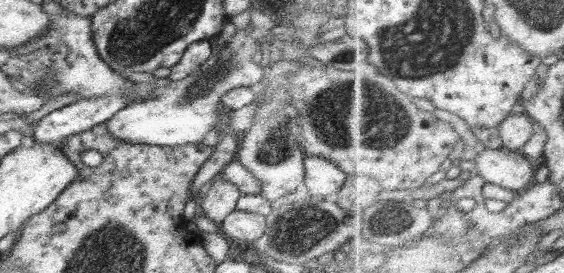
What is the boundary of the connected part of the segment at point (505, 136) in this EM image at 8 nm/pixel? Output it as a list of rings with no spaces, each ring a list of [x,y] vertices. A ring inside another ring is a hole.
[[[525,112],[509,114],[505,123],[502,123],[499,128],[504,147],[510,151],[522,152],[522,148],[525,148],[529,140],[535,136],[535,123],[536,119]]]

